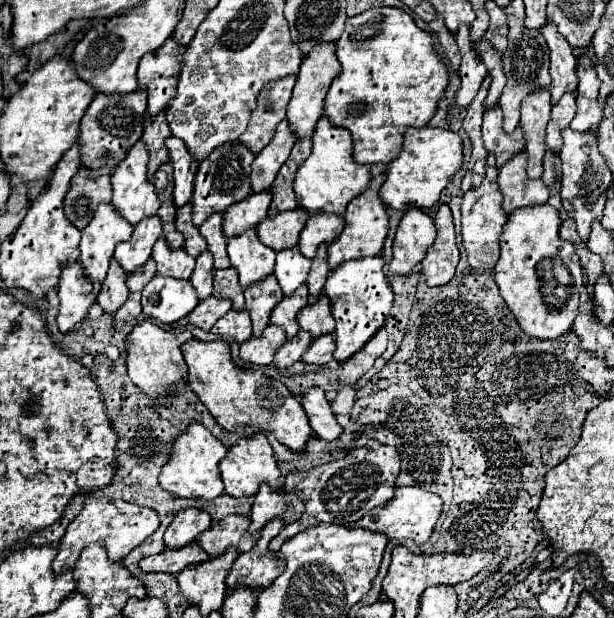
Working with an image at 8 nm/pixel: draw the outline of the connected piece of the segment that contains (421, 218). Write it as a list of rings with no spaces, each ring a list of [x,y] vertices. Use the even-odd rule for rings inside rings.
[[[410,208],[394,238],[394,258],[390,262],[390,272],[398,276],[410,276],[426,256],[426,250],[436,238],[434,220],[420,208]]]

